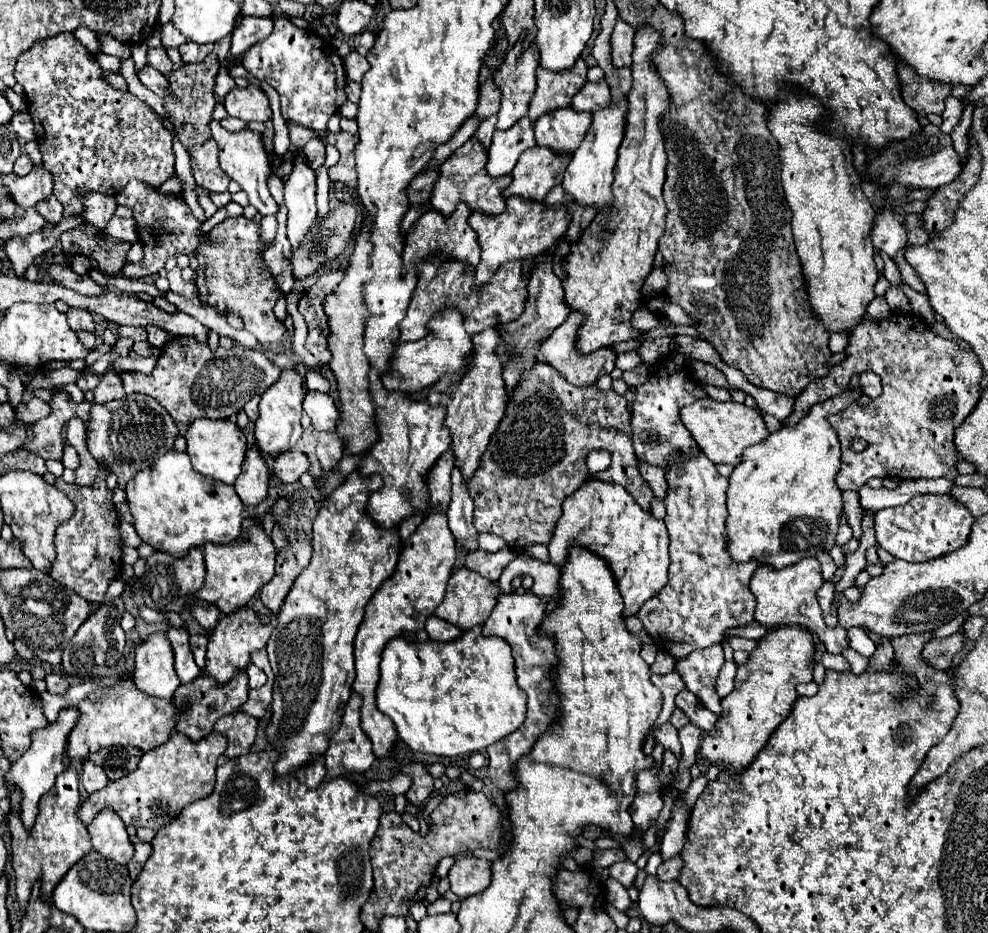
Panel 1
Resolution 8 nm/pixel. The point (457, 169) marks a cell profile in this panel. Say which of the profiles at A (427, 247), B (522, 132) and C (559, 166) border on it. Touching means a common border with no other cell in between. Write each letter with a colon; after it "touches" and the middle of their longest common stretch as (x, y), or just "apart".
A: touches (454, 210)
B: touches (487, 171)
C: touches (506, 187)

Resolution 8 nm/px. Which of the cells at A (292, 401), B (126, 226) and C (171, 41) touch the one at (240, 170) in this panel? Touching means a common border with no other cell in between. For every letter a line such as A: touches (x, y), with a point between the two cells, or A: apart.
A: apart
B: apart
C: apart

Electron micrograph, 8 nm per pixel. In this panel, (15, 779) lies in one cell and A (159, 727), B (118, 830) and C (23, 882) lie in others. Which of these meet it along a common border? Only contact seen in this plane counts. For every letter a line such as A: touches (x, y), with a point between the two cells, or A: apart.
A: touches (74, 724)
B: apart
C: touches (38, 803)

